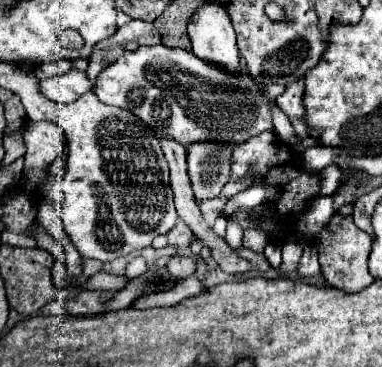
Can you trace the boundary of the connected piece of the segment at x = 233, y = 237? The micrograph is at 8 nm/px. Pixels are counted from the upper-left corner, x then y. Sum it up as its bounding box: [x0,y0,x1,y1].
[224,222,242,248]

